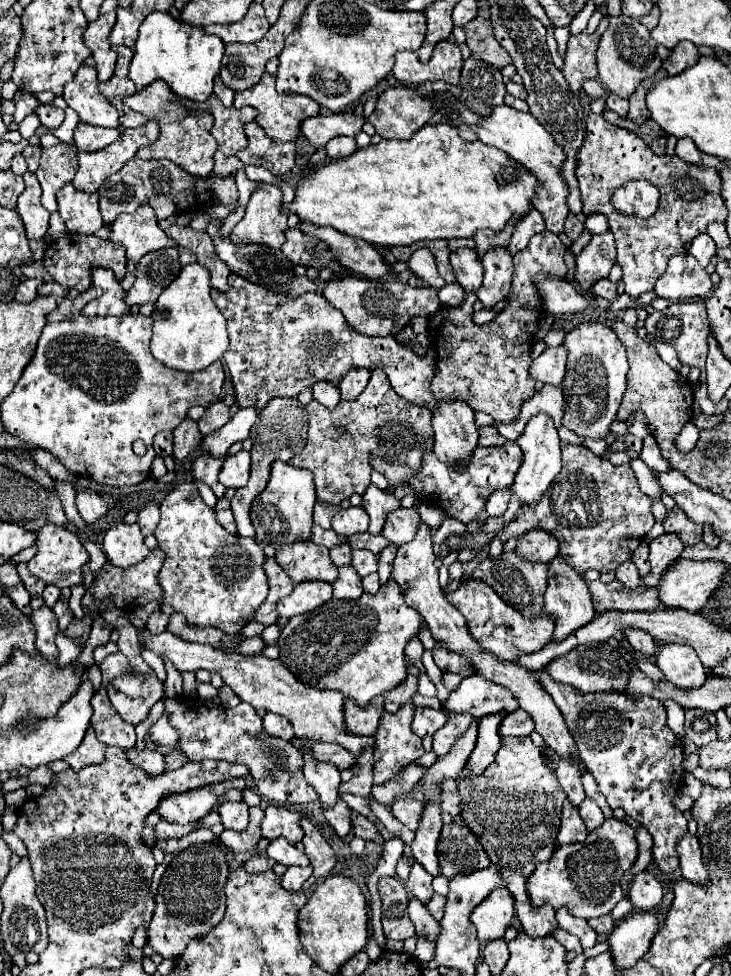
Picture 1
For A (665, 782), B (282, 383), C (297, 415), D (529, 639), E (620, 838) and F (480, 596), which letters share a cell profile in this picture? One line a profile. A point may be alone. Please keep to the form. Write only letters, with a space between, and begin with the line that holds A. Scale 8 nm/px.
A
B
C
D F
E

